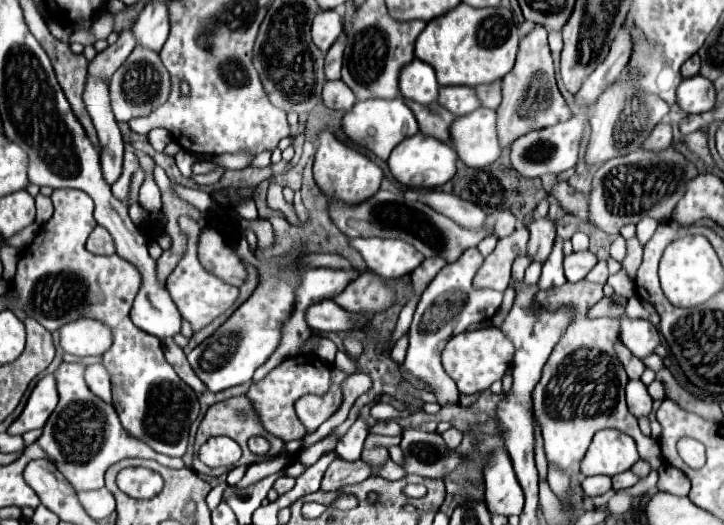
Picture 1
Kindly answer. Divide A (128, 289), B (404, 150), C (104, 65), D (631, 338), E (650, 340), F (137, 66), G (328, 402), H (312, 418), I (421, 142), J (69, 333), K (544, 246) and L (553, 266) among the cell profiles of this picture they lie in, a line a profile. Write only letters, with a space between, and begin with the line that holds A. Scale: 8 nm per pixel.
A
B I
C
D E
F
G H
J
K
L

